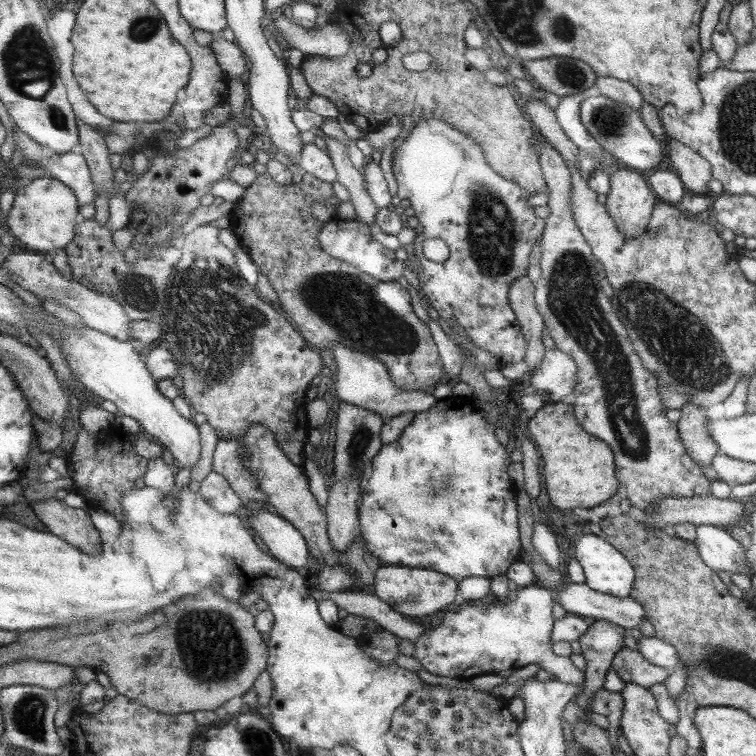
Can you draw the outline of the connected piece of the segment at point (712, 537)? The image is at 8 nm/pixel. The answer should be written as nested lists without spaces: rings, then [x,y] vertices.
[[[702,525],[696,529],[695,540],[692,541],[698,547],[698,553],[702,561],[711,570],[732,574],[745,575],[746,564],[745,551],[741,544],[733,541],[726,528]]]

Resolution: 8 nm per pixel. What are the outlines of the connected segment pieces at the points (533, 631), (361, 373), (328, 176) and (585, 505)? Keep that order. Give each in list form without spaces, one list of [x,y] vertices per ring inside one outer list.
[[[527,586],[517,589],[517,596],[510,603],[502,603],[500,606],[492,604],[470,604],[469,602],[458,601],[449,605],[449,610],[441,619],[439,625],[427,627],[414,644],[412,657],[423,666],[423,670],[431,674],[447,675],[449,678],[472,678],[482,674],[502,673],[537,664],[539,669],[555,676],[559,682],[565,682],[576,686],[578,694],[584,691],[585,674],[571,664],[569,657],[557,656],[551,651],[552,626],[551,606],[553,605],[552,591],[537,586]]]
[[[340,342],[333,345],[331,353],[336,362],[335,390],[340,402],[347,402],[351,406],[370,410],[385,420],[406,412],[423,412],[431,408],[437,401],[433,395],[425,394],[422,391],[403,390],[396,387],[384,363],[379,362],[377,358],[371,358],[370,355],[362,354],[361,351],[351,350],[345,343]]]
[[[313,143],[302,146],[301,153],[296,158],[296,164],[298,164],[301,172],[307,172],[321,182],[335,185],[336,170],[333,168],[331,159],[325,151]]]
[[[567,401],[545,403],[526,424],[532,443],[543,458],[543,480],[549,500],[555,508],[592,509],[611,498],[617,490],[614,456],[605,442],[582,429],[574,417],[574,407]]]

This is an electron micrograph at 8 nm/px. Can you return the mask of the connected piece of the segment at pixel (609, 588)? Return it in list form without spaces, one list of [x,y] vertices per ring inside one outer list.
[[[592,533],[576,537],[570,550],[573,558],[581,565],[584,573],[584,584],[591,590],[625,598],[634,587],[634,567],[632,563],[605,539]]]

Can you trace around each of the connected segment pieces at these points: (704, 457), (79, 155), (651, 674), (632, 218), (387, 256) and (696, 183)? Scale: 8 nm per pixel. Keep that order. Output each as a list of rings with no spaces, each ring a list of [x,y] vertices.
[[[687,403],[681,408],[680,418],[676,422],[689,456],[701,470],[711,467],[715,454],[719,452],[718,444],[715,444],[709,436],[705,409],[702,406]]]
[[[20,128],[13,137],[15,148],[20,149],[23,154],[24,164],[38,164],[39,173],[66,183],[75,191],[80,205],[93,202],[96,184],[87,159],[80,149],[68,152],[67,156],[50,152]]]
[[[628,647],[618,650],[613,657],[611,667],[623,682],[637,684],[637,686],[650,687],[665,682],[671,670],[655,666],[646,661],[637,651]]]
[[[614,169],[609,177],[610,187],[606,192],[604,206],[616,223],[617,229],[628,239],[636,239],[648,231],[647,220],[654,210],[655,196],[639,176],[639,172],[629,172],[625,169]]]
[[[357,218],[353,221],[355,228],[347,221],[335,219],[337,224],[324,223],[318,234],[318,244],[323,251],[334,259],[339,259],[358,267],[365,274],[378,279],[379,282],[396,281],[401,276],[404,268],[403,262],[395,259],[394,251],[387,250],[371,238],[369,227]]]
[[[668,140],[666,147],[667,156],[687,192],[703,195],[712,178],[709,163],[678,140]]]

